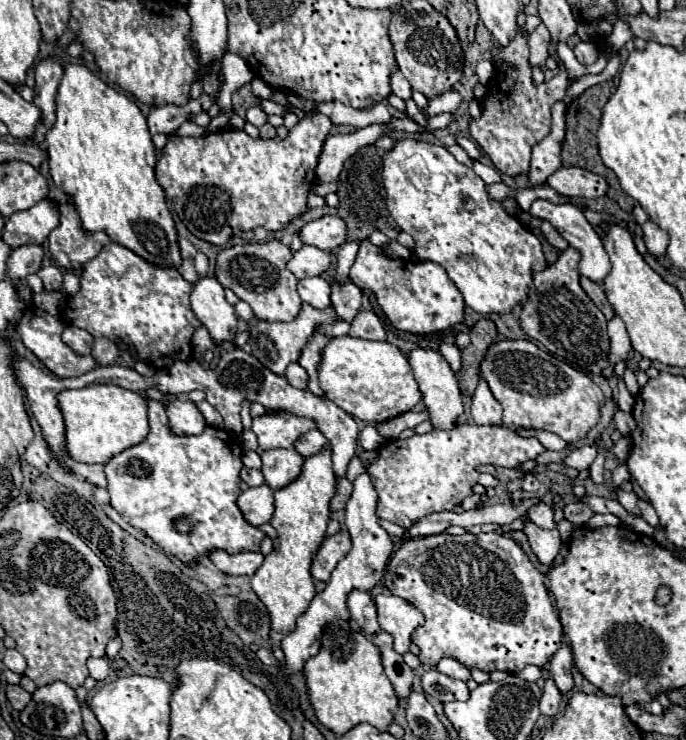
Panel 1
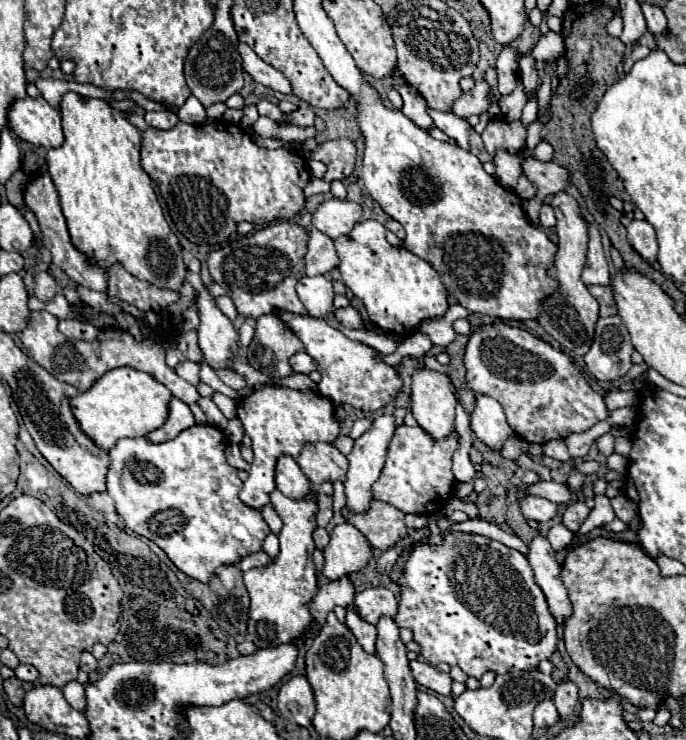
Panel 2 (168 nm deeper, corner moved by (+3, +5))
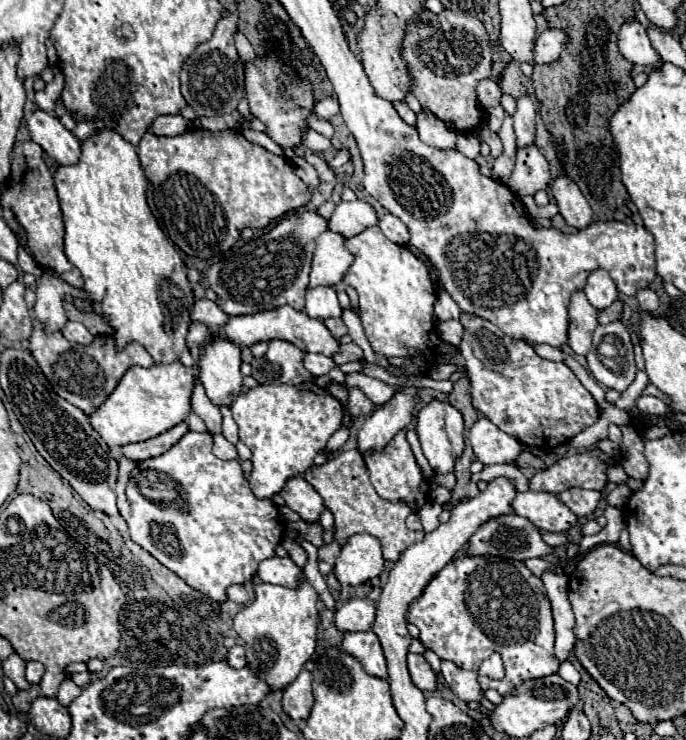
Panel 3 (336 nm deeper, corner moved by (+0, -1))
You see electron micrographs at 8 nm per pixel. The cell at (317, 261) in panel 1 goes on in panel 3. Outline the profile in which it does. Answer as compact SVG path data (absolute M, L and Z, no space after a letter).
M325 230L313 252L309 288L317 286L335 286L343 280L345 272L353 264L355 256L345 248L345 238L339 232Z

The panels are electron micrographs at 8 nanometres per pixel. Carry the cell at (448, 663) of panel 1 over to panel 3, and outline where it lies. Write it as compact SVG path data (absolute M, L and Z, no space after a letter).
M441 662L441 674L457 698L465 702L481 702L483 690L477 682L477 672L463 670L453 662Z

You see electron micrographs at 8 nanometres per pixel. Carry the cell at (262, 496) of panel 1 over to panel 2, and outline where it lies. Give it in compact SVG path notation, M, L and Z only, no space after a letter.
M264 386L254 390L250 396L238 402L238 418L244 424L244 432L252 438L254 462L240 490L240 500L256 510L262 510L270 504L270 492L276 488L274 484L274 468L280 454L290 454L298 458L302 446L306 442L334 442L340 432L340 424L332 418L334 404L320 396L318 392L300 394L296 390L288 390L284 386Z

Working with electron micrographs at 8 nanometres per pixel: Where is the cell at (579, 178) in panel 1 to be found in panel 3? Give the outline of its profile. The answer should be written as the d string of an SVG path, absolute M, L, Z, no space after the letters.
M535 146L517 150L515 168L507 182L509 190L519 196L527 196L535 194L537 190L545 190L549 182L551 182L549 164L543 158L543 154Z

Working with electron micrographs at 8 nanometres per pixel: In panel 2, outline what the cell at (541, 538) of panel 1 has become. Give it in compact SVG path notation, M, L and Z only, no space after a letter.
M538 532L528 548L528 562L534 570L536 584L542 588L554 618L558 622L564 622L564 618L570 614L570 600L568 590L560 580L560 564L556 562L556 552L552 550L544 532Z

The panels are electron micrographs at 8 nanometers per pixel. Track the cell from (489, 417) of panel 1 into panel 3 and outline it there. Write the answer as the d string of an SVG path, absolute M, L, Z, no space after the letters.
M481 416L473 424L469 432L469 442L473 446L475 458L485 466L513 462L521 452L521 444L515 438L507 436L503 430L499 430L485 416Z

